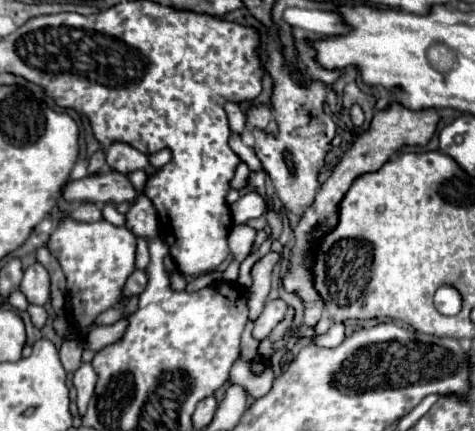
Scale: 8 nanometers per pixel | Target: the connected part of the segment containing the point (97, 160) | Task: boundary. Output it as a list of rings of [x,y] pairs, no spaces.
[[[99,149],[99,151],[95,151],[93,155],[91,155],[91,159],[89,159],[89,167],[87,167],[87,171],[89,171],[89,175],[95,175],[95,173],[99,173],[103,167],[105,167],[105,153]]]

